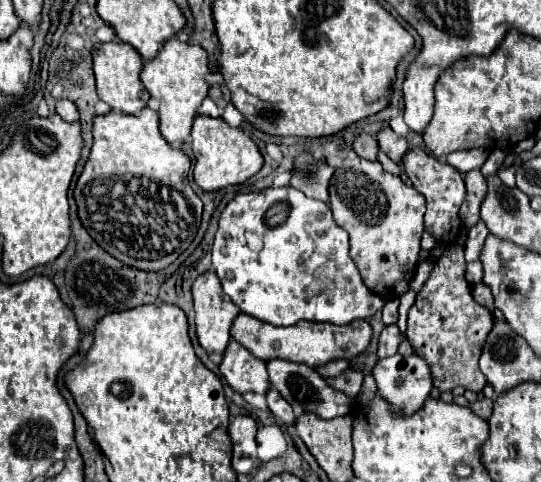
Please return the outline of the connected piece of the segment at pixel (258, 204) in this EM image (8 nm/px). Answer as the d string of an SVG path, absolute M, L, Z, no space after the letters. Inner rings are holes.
M272 187L260 193L236 195L226 205L220 215L220 225L212 247L212 269L216 271L224 293L240 307L240 311L260 321L272 325L294 325L308 319L348 325L354 319L372 317L384 307L384 299L364 285L348 251L348 233L334 223L326 203L310 199L294 187ZM304 287L318 287L320 293L310 297Z

